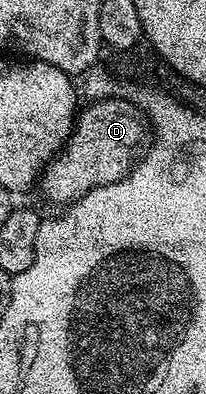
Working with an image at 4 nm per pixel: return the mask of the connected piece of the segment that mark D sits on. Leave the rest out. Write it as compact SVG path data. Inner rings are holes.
M111 97L83 106L65 147L42 172L40 188L54 203L69 205L92 189L123 179L148 143L148 120L137 102ZM147 135L147 139L146 139ZM139 150L139 151L138 151Z

